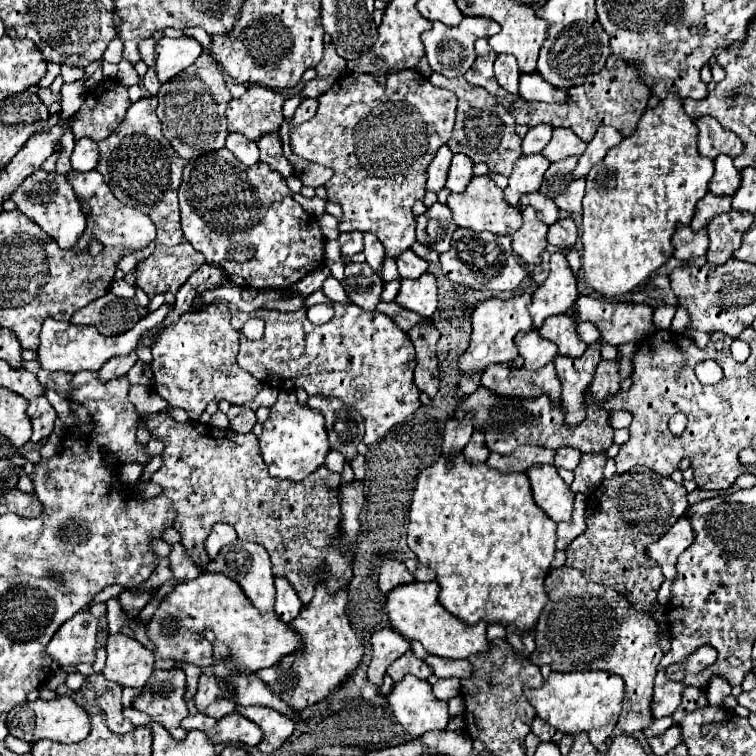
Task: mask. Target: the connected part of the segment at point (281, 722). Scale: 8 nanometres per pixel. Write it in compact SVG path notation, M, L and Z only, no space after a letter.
M247 706L247 718L251 722L255 722L261 730L263 730L263 740L259 742L259 750L265 754L271 754L275 750L281 748L281 744L291 738L295 724L293 720L287 720L287 716L283 716L281 712L275 712L271 708L263 708L263 706Z

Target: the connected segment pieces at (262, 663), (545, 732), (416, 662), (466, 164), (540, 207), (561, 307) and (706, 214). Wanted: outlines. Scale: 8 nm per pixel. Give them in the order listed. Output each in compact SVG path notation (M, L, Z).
M203 572L195 582L179 582L147 624L147 636L157 646L159 656L185 660L209 670L207 666L213 664L213 644L205 640L203 632L213 632L215 640L229 644L229 666L241 668L243 672L259 672L303 650L301 636L289 624L281 622L273 610L261 614L241 586L223 574Z
M535 718L535 722L533 722L531 730L533 730L533 734L537 734L543 742L551 742L553 734L557 732L553 726L549 726L547 722L543 722L543 720L539 720L539 718Z
M409 650L407 654L403 654L399 660L395 660L395 662L387 668L387 674L389 674L395 682L401 682L405 674L413 674L413 676L417 676L417 678L427 680L427 678L433 674L433 668L427 666L423 660L415 658L413 652Z
M455 154L453 160L451 160L451 168L449 168L449 174L447 174L445 188L449 188L451 192L463 192L471 178L473 178L471 160L463 154Z
M535 192L535 194L527 194L527 196L521 196L521 208L525 206L533 206L539 220L545 222L547 226L555 224L559 220L559 208L555 208L555 202L551 198L545 198L543 194Z
M563 252L551 256L549 278L535 290L529 312L533 318L533 330L539 330L549 316L565 314L577 300L575 276L567 264Z
M707 194L707 196L703 196L703 200L699 200L699 204L697 204L697 210L695 210L691 228L693 228L695 232L699 232L699 230L703 230L715 216L725 214L725 212L729 212L729 210L731 210L731 198L729 198L729 196L721 198L721 196L711 196L711 194Z

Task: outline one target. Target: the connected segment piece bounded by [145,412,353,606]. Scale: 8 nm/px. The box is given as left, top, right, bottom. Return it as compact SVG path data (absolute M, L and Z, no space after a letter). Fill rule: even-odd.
M157 412L151 416L145 416L145 424L151 430L153 436L161 438L165 444L163 450L163 466L151 476L153 482L163 486L163 494L167 494L179 512L175 520L175 530L183 536L183 546L195 560L195 564L205 566L207 564L207 552L205 552L205 540L213 528L215 522L227 522L237 530L237 536L241 540L257 542L261 544L273 564L273 574L275 576L285 576L295 592L299 594L301 602L307 606L313 600L315 586L319 584L321 570L329 570L325 574L325 586L335 592L339 588L349 586L351 582L351 556L341 554L339 550L333 548L333 540L341 534L341 508L339 508L339 484L341 476L337 472L331 472L327 468L317 468L307 480L301 480L301 484L287 484L287 480L275 480L269 476L267 466L261 458L259 452L258 437L249 432L249 434L239 434L233 432L231 428L219 430L213 426L205 426L201 422L175 422L169 412Z

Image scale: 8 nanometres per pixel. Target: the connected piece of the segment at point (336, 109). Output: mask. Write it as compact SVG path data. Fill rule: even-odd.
M417 70L391 72L385 86L375 84L373 76L345 72L331 90L319 96L317 114L291 130L291 150L309 162L325 164L333 170L333 178L325 184L325 190L327 198L337 202L343 210L339 222L341 232L371 232L381 240L389 256L399 256L415 242L415 216L411 208L425 194L425 176L431 156L435 156L439 146L447 144L451 138L455 108L455 94L451 90L435 88Z

